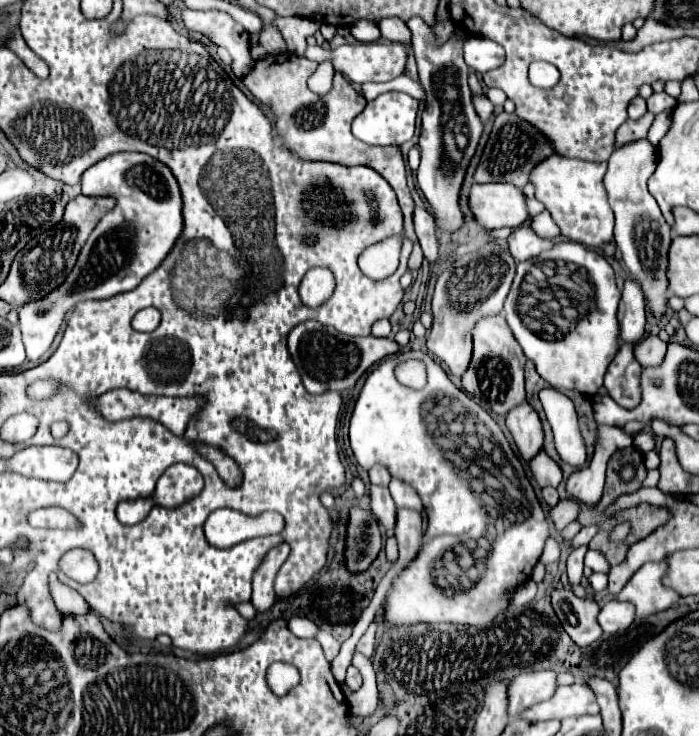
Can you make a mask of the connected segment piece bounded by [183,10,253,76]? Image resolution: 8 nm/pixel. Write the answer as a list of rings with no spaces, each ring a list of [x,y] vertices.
[[[183,10],[183,22],[191,32],[201,32],[213,44],[227,48],[233,56],[235,74],[243,76],[249,72],[249,66],[253,66],[253,60],[249,56],[249,34],[229,14],[217,10]]]

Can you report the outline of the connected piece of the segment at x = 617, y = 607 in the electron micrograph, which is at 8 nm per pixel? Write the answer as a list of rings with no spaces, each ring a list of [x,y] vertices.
[[[611,600],[601,608],[597,622],[603,628],[603,632],[607,632],[607,634],[621,632],[621,630],[629,628],[633,622],[633,606],[629,602]]]

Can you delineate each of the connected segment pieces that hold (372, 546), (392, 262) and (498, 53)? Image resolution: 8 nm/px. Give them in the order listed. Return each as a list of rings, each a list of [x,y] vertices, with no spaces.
[[[353,506],[349,512],[345,564],[353,572],[367,570],[381,550],[381,534],[375,516],[369,510]]]
[[[401,238],[383,240],[377,242],[375,246],[369,246],[359,256],[361,272],[373,280],[391,276],[399,266],[399,250],[401,250]]]
[[[471,36],[465,42],[463,50],[467,66],[479,74],[495,70],[505,62],[505,50],[501,48],[501,44],[483,36]]]

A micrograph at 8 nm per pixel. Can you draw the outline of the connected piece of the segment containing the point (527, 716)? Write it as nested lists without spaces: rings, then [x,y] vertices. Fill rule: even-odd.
[[[575,682],[571,686],[557,688],[555,696],[535,704],[533,708],[521,714],[523,720],[563,720],[569,716],[583,714],[599,714],[599,706],[595,700],[595,692],[585,682]]]

